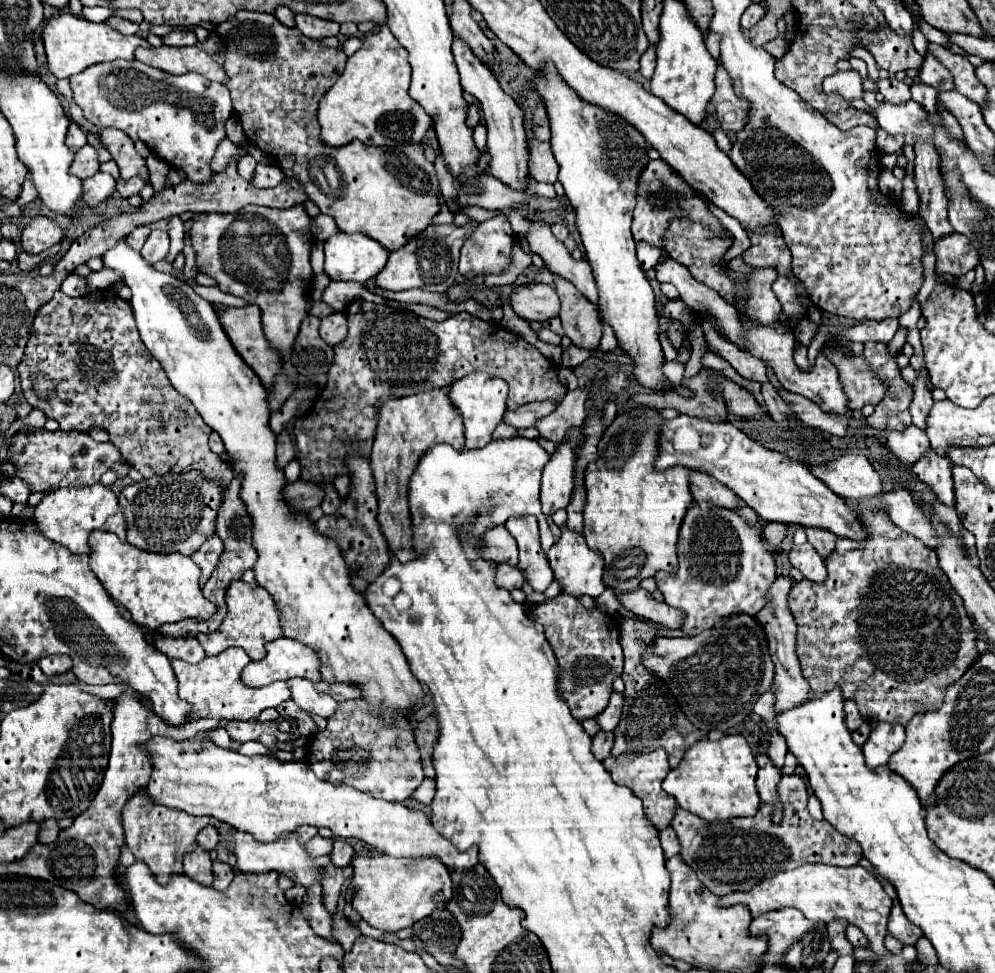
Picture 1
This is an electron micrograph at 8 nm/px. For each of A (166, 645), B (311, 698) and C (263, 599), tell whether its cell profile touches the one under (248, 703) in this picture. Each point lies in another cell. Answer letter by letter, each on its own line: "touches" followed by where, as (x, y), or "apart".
A: touches (188, 662)
B: touches (289, 689)
C: touches (229, 648)

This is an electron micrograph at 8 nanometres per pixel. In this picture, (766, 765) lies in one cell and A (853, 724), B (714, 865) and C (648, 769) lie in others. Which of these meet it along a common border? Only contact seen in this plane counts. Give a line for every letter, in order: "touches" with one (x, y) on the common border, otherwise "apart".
A: apart
B: touches (777, 791)
C: apart

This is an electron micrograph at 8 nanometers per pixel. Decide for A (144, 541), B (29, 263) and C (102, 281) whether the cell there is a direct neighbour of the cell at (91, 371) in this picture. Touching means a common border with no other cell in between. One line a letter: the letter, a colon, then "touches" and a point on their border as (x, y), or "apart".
A: touches (188, 471)
B: apart
C: touches (98, 290)

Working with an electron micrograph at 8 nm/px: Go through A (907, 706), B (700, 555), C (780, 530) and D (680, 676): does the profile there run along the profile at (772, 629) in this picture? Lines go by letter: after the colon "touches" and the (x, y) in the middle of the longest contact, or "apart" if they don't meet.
A: touches (795, 642)
B: touches (768, 597)
C: apart
D: touches (769, 650)

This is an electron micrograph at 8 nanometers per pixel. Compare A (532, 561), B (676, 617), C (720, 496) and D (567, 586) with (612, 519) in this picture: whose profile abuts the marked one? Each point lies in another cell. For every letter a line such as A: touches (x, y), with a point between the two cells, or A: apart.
A: apart
B: touches (628, 591)
C: touches (689, 488)
D: touches (600, 554)

